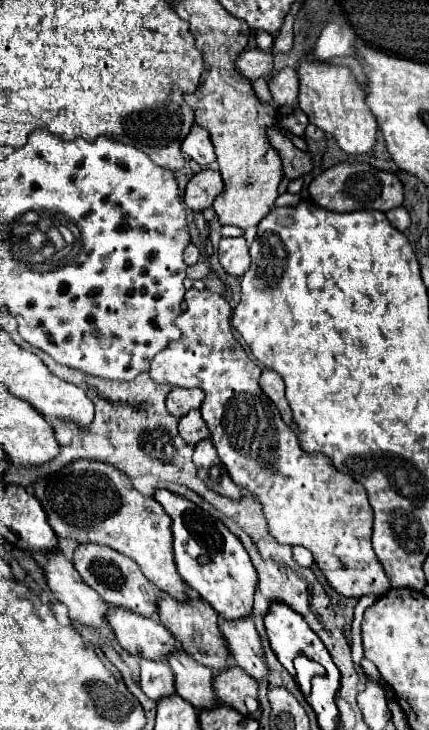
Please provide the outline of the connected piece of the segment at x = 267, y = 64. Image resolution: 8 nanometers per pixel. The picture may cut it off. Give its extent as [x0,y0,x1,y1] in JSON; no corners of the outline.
[235,48,273,80]

